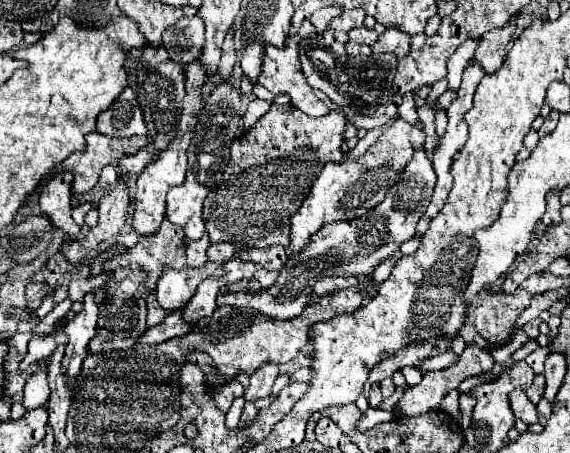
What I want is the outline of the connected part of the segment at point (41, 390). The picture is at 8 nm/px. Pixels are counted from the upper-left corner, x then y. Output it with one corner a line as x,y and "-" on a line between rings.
39,362
41,370
37,374
33,374
27,382
25,382
25,398
23,398
23,406
27,410
31,408
39,408
39,406
47,406
49,400
49,384
47,384
47,368
45,362

